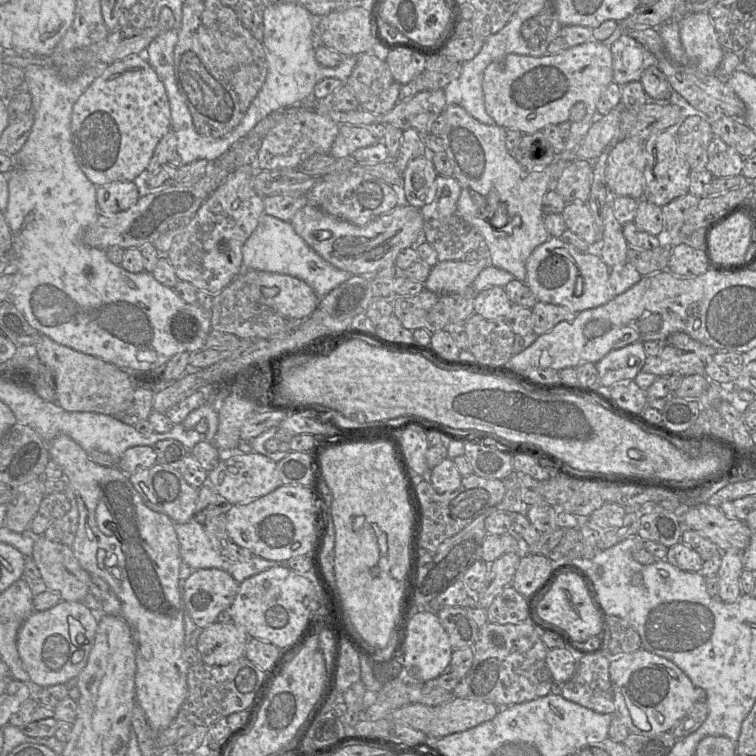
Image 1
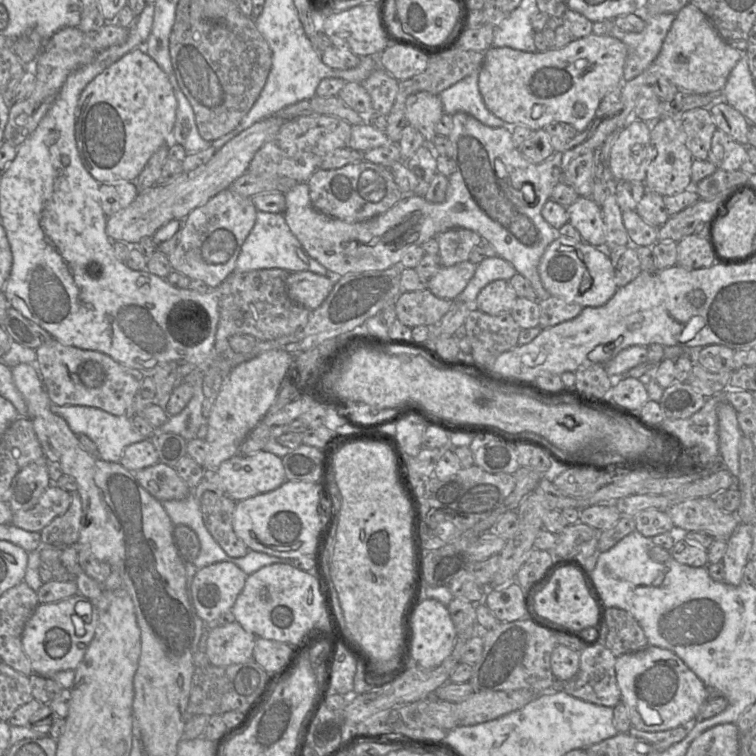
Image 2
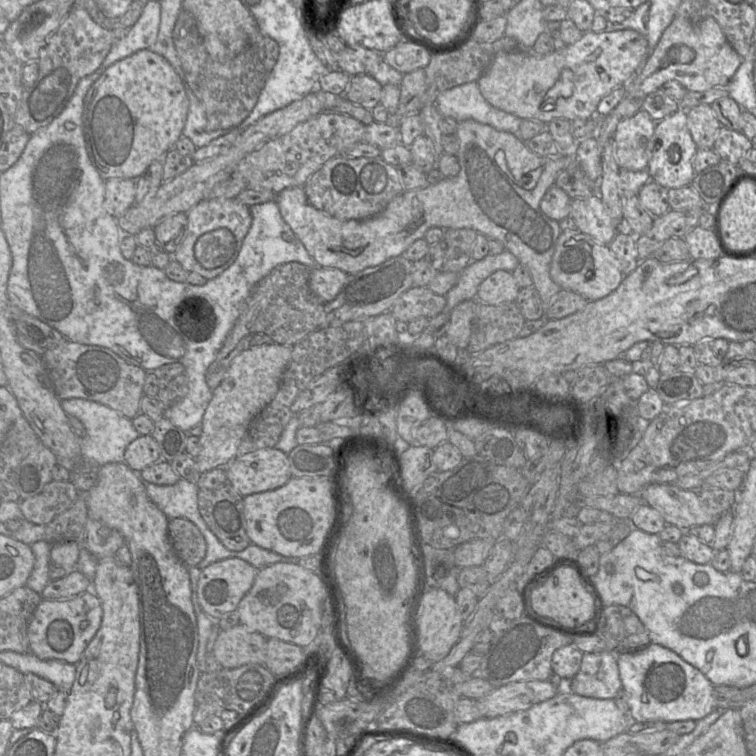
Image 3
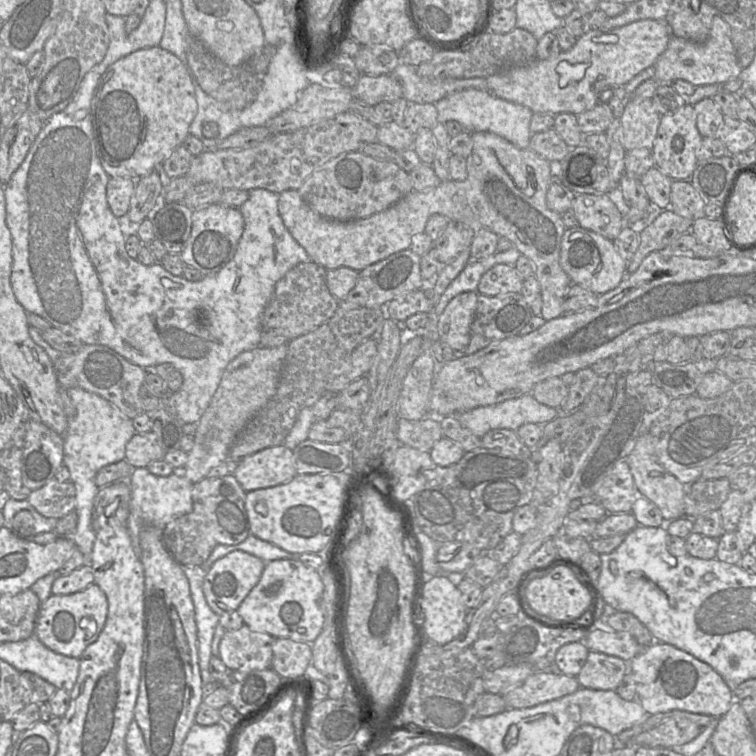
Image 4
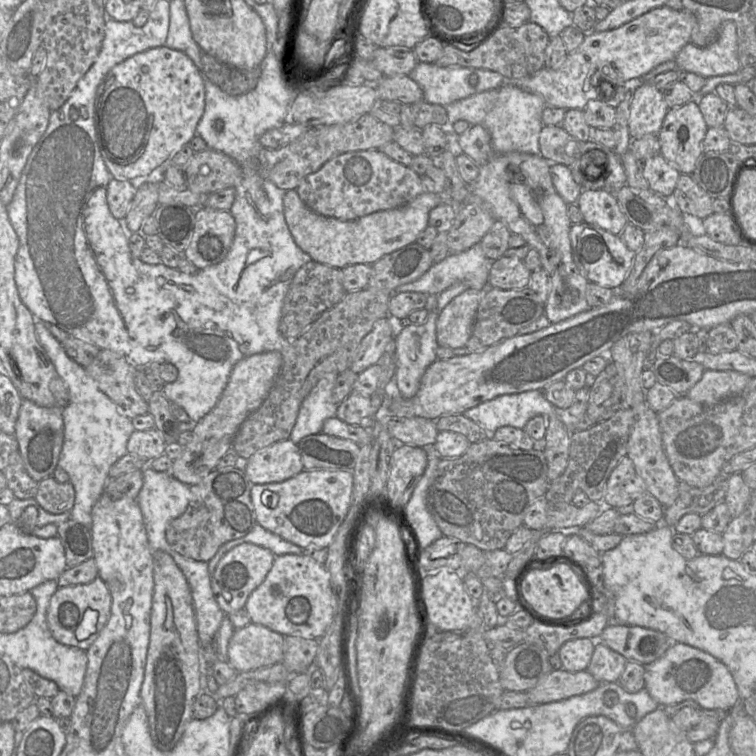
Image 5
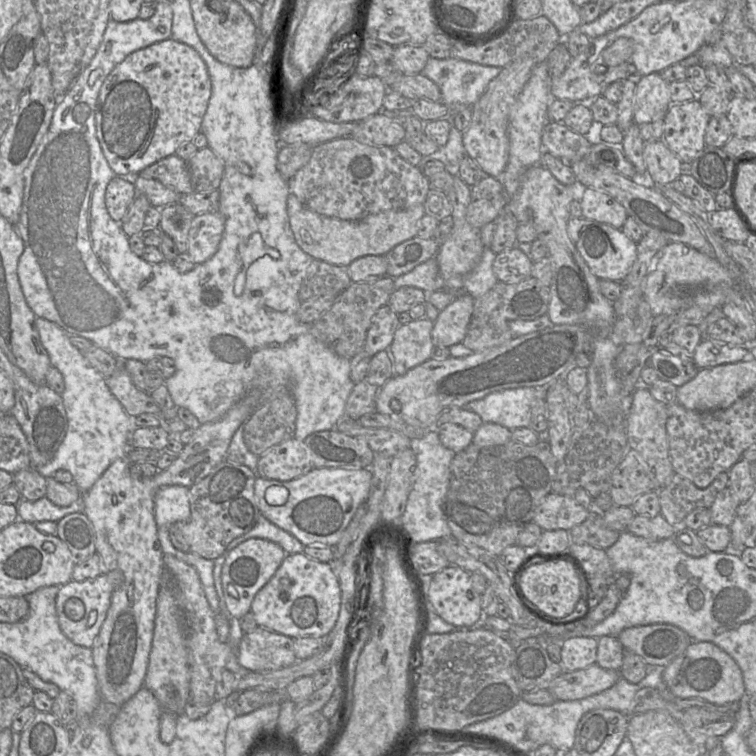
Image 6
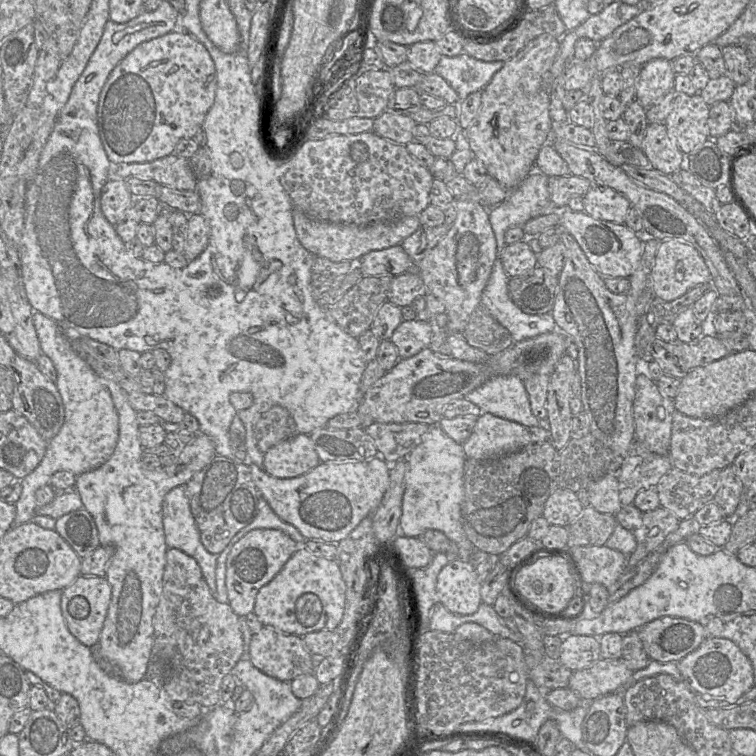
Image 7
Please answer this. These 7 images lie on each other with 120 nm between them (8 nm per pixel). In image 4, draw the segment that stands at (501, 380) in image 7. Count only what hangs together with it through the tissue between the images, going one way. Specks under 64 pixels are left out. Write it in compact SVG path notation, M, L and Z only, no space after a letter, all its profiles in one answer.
M531 393L509 399L489 406L480 406L458 414L463 426L479 438L493 429L511 429L516 431L528 423L545 425L557 416L563 414L538 402Z

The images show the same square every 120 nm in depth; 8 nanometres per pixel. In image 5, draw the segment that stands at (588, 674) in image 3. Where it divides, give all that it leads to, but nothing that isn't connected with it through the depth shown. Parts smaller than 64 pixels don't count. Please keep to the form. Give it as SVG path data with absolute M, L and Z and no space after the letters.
M596 641L587 671L599 682L618 682L627 660L619 653Z

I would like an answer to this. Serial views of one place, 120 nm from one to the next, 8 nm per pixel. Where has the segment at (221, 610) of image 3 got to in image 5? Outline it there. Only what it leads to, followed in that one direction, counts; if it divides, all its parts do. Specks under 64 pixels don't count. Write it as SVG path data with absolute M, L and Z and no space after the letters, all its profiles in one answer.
M242 543L220 559L211 577L211 586L218 605L226 615L245 607L251 593L265 580L275 557L264 547L253 543Z

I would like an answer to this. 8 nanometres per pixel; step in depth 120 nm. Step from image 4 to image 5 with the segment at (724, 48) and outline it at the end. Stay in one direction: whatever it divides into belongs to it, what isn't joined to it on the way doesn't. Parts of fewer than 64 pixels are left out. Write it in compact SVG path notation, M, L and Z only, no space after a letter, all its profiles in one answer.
M731 20L721 23L718 39L706 47L687 43L675 57L677 70L709 78L733 74L741 69L737 50L736 25Z

